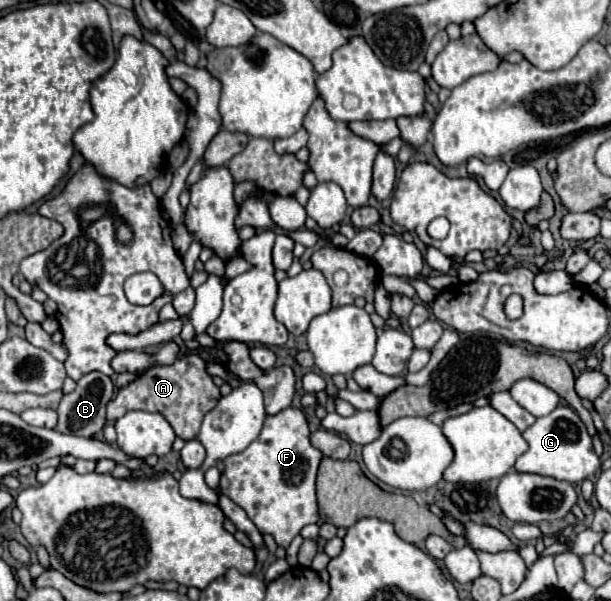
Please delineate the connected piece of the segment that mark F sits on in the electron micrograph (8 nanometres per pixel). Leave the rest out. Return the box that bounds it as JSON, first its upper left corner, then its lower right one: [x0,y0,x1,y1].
[218,407,322,547]

